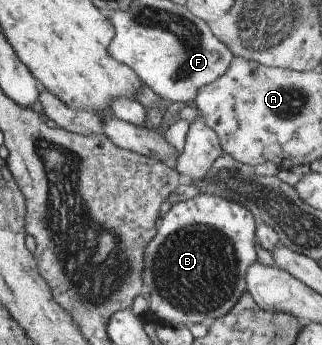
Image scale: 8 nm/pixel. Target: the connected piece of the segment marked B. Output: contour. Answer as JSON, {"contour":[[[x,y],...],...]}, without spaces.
{"contour":[[[200,193],[190,200],[182,200],[174,206],[171,206],[170,210],[158,220],[156,224],[155,236],[148,242],[144,254],[144,269],[142,272],[142,281],[144,286],[148,286],[150,294],[148,294],[148,315],[154,318],[160,323],[166,323],[173,325],[175,323],[184,324],[186,328],[200,323],[203,327],[208,327],[216,320],[216,318],[222,317],[234,304],[238,301],[238,298],[245,292],[245,283],[243,280],[246,268],[253,264],[257,257],[254,251],[254,243],[256,243],[255,232],[256,221],[252,217],[252,214],[240,203],[224,199],[220,195],[208,195],[207,193]]]}

